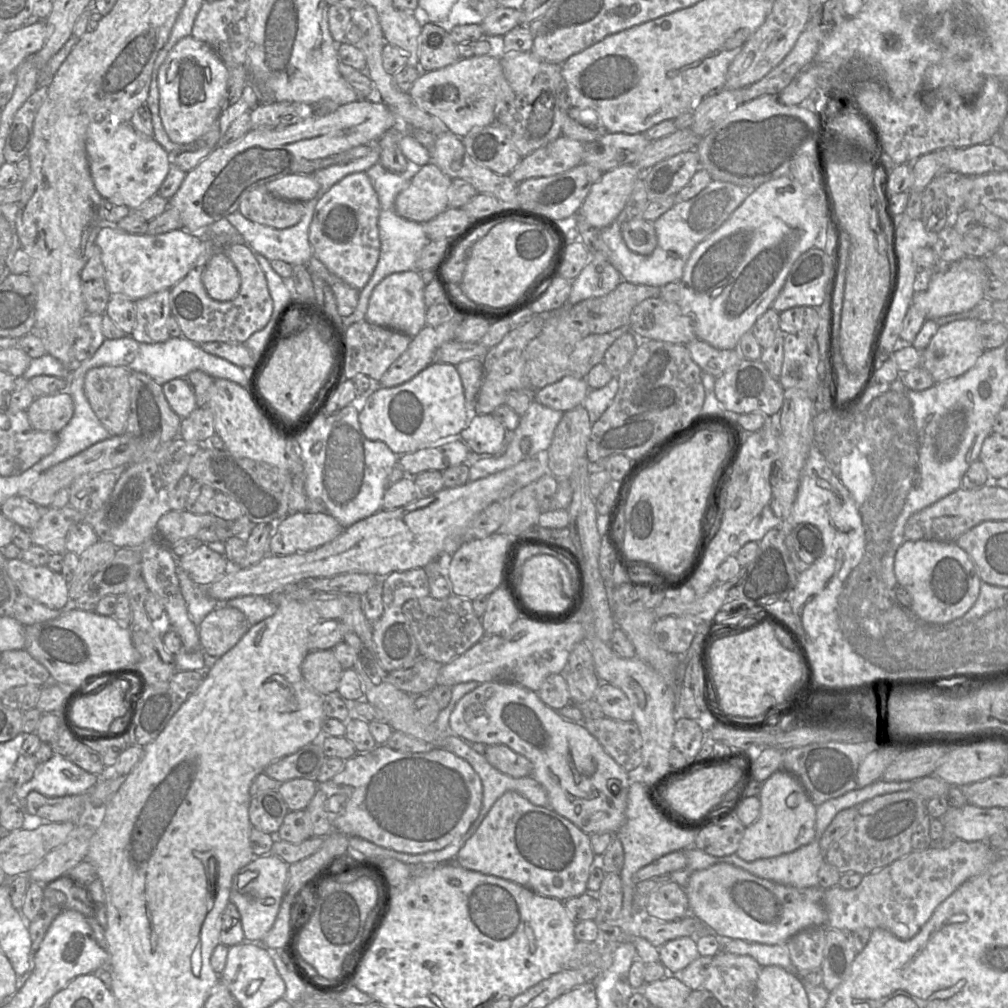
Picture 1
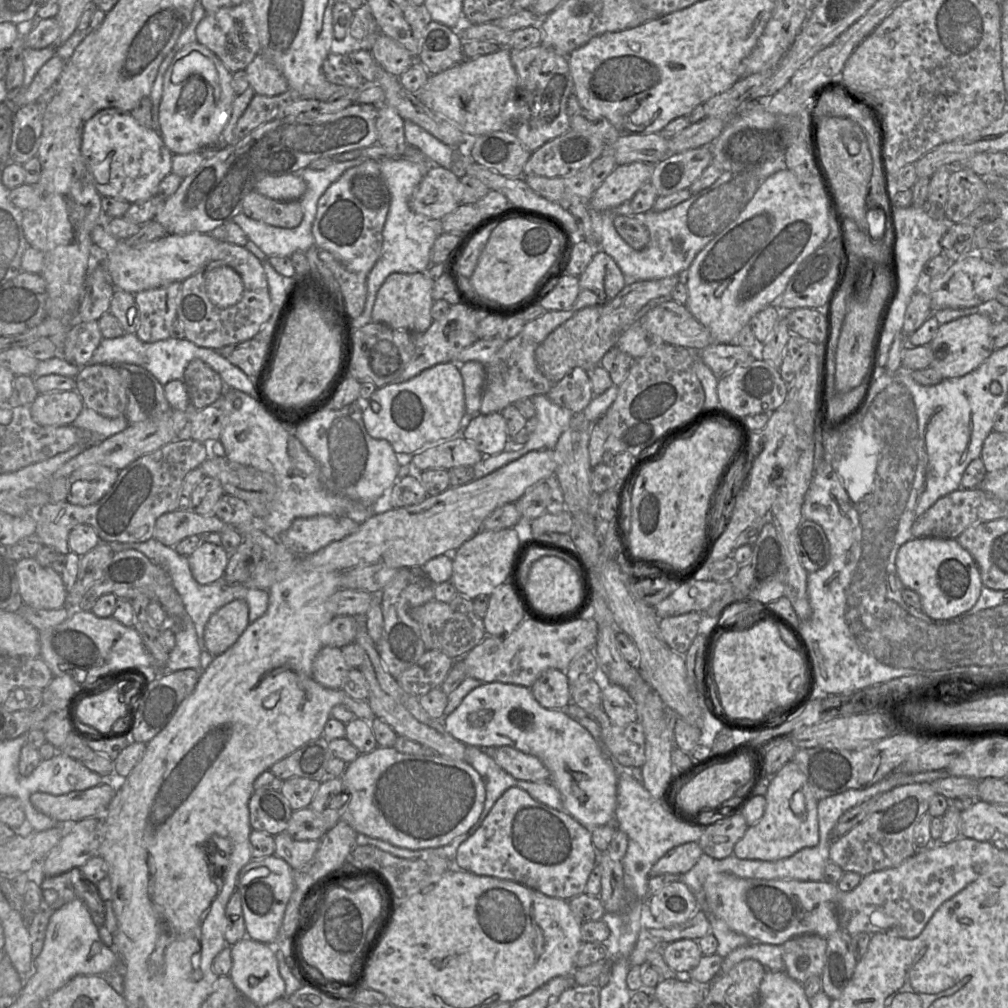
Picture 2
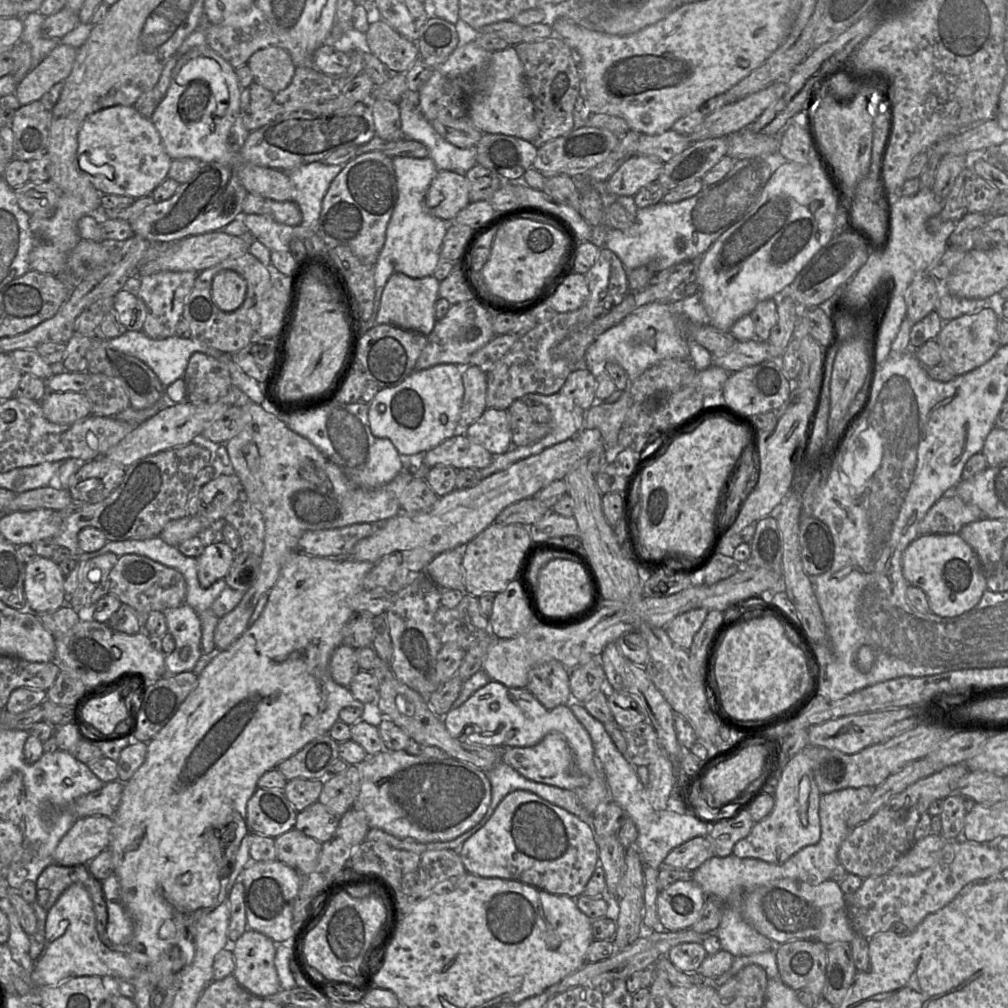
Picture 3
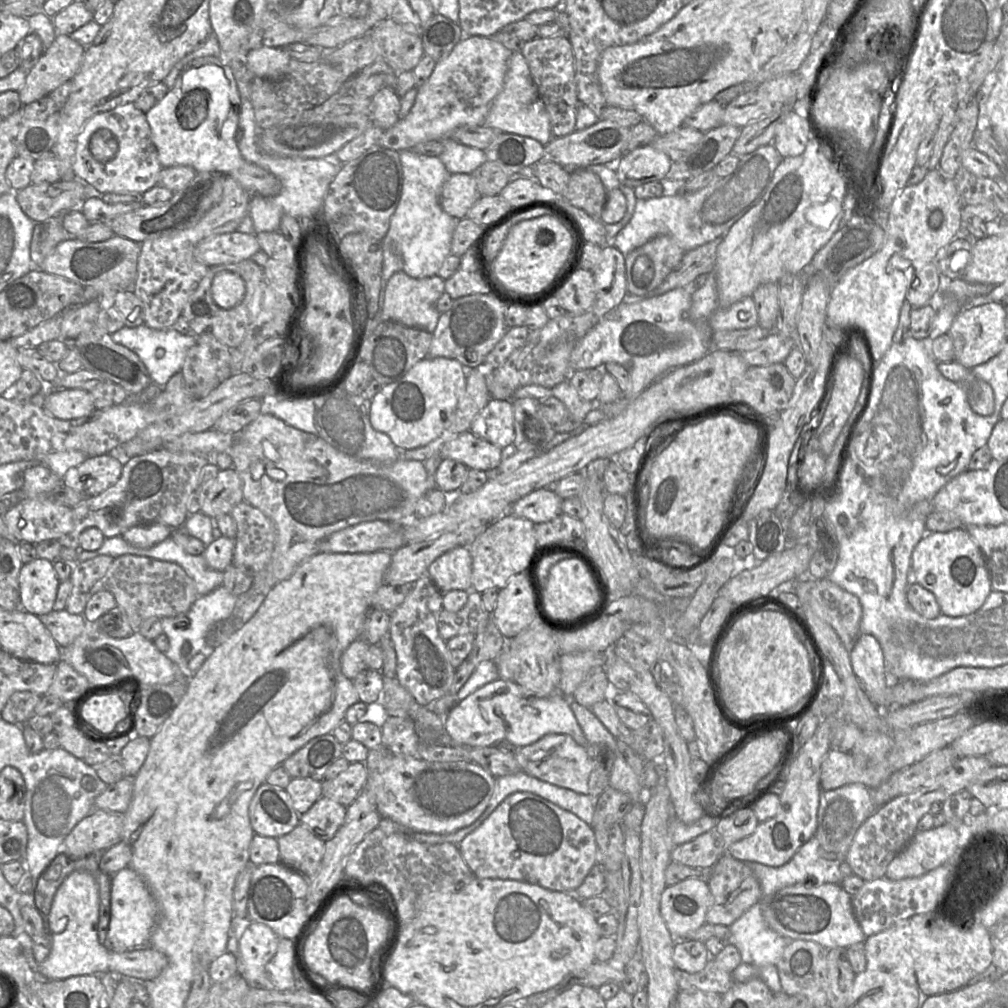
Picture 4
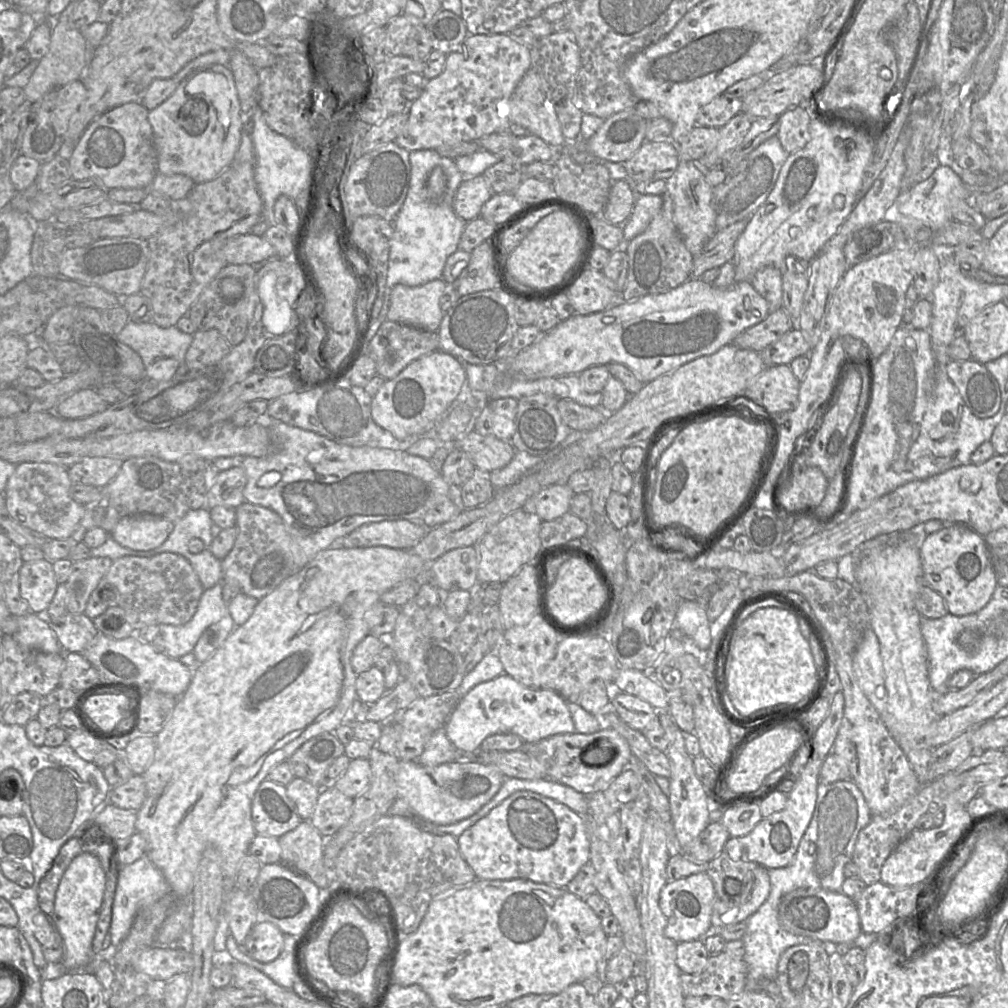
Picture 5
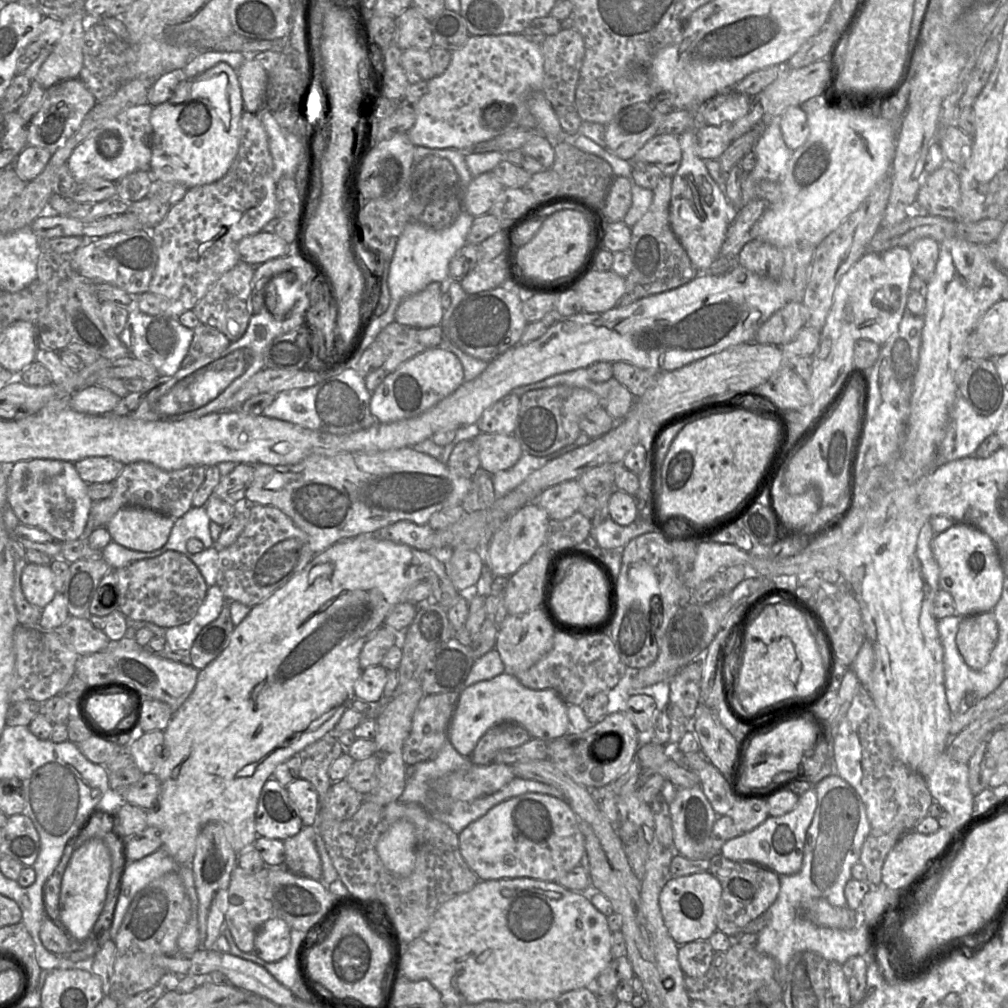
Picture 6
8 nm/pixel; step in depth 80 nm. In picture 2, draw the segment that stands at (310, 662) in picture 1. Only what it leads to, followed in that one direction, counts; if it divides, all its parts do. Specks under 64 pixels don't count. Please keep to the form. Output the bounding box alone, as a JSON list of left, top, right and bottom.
[312,647,350,689]

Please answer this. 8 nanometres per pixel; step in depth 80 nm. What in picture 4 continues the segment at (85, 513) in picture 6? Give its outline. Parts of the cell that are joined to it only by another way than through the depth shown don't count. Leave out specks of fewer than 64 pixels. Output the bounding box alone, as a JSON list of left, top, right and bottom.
[1,465,73,544]

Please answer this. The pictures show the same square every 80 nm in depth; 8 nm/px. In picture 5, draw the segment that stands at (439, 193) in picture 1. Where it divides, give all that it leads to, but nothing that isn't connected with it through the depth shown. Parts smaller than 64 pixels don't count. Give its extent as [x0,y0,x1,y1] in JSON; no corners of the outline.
[453,175,493,221]

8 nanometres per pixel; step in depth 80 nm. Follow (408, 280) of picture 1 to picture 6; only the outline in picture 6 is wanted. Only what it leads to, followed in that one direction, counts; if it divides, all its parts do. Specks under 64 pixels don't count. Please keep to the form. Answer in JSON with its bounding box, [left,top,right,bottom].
[395,282,444,328]

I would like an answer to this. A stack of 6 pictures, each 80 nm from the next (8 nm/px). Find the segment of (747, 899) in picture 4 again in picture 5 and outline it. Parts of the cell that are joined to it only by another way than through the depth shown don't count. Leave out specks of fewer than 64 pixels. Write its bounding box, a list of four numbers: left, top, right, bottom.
[706,851,771,927]

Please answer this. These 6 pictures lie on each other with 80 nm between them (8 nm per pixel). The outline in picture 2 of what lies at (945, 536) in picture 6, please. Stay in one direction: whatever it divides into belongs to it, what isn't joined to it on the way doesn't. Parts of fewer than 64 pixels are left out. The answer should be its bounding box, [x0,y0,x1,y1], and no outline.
[896,538,984,620]

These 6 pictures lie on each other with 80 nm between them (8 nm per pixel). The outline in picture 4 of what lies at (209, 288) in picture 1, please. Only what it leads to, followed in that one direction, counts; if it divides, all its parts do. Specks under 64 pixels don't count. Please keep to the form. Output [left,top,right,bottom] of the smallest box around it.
[211,271,246,310]

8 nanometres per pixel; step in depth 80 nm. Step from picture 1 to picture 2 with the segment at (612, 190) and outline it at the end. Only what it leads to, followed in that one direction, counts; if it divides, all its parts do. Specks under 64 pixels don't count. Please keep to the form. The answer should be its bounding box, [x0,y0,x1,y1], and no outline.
[588,162,654,211]

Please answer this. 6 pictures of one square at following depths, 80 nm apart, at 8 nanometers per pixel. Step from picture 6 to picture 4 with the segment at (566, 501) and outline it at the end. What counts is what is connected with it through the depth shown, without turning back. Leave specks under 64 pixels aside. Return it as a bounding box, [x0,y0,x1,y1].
[507,487,562,524]

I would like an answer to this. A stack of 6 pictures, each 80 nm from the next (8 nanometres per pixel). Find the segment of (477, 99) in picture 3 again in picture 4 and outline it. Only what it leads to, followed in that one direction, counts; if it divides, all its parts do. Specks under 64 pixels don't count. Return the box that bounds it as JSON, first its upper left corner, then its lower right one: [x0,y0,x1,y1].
[483,51,553,146]

